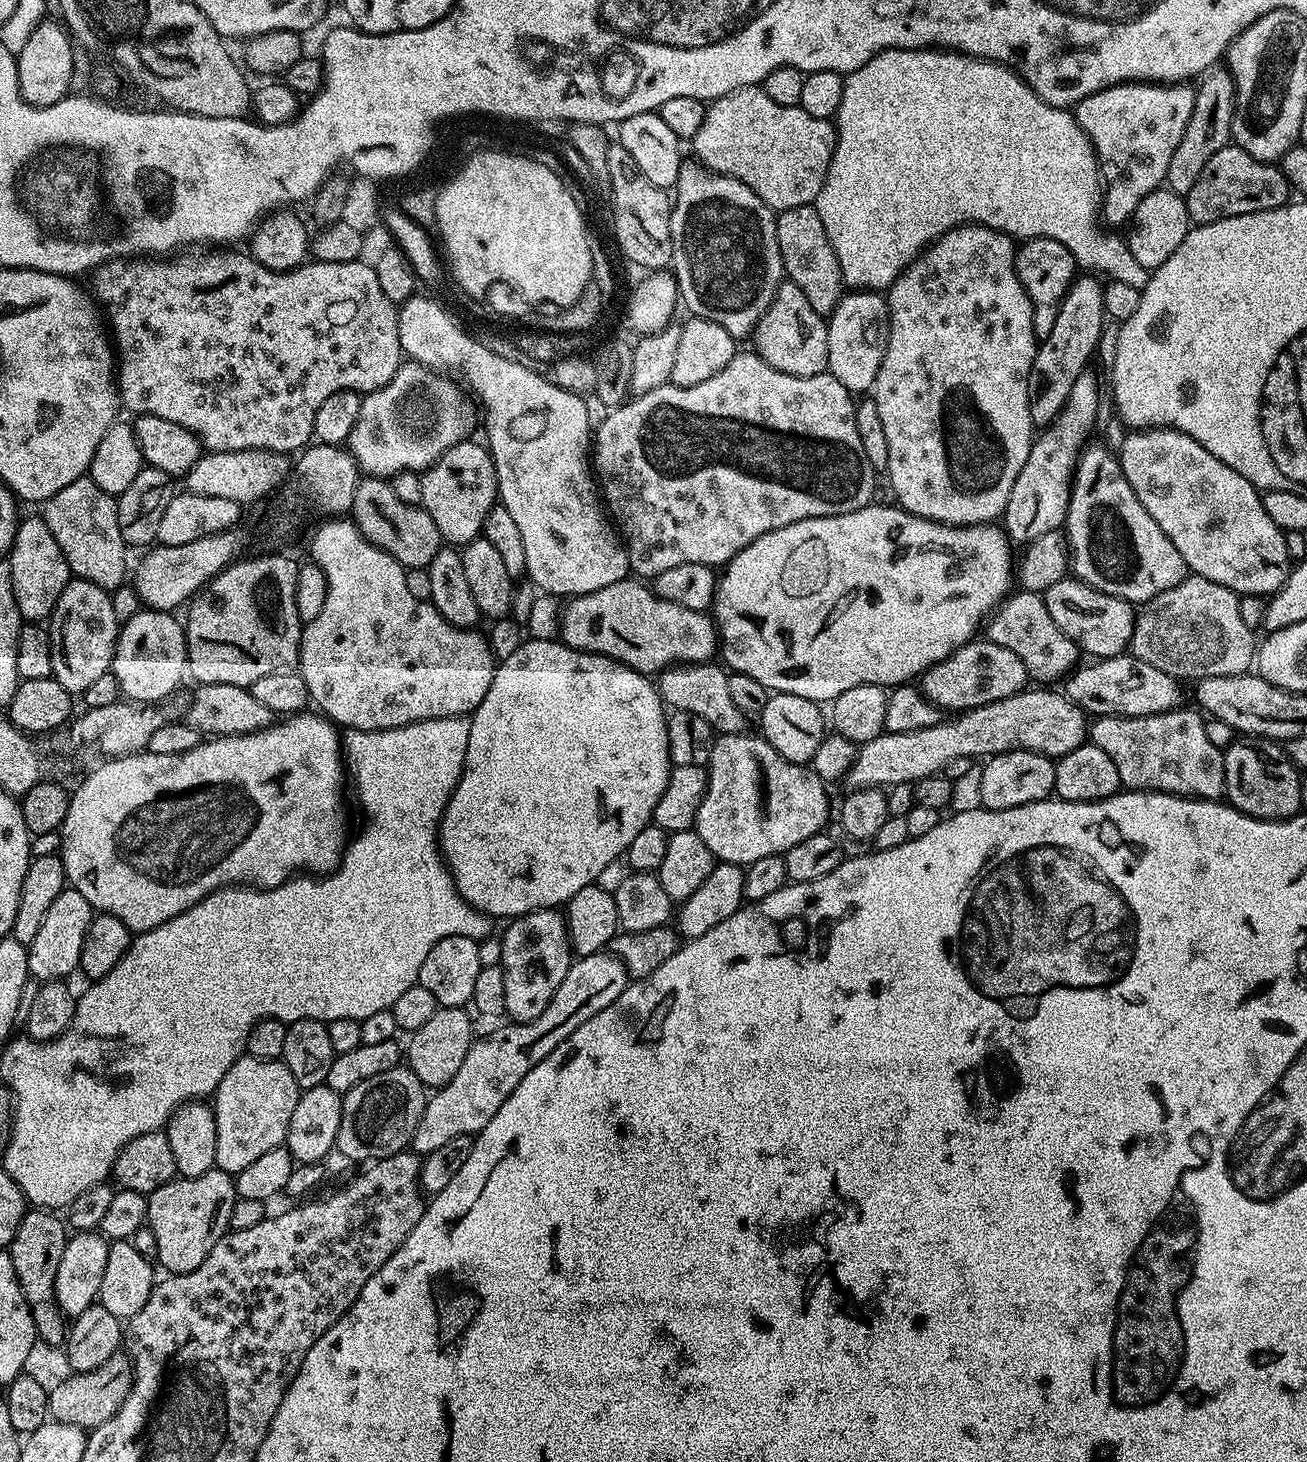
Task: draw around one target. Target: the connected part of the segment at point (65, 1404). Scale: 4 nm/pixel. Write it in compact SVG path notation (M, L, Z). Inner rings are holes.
M127 1355L112 1356L93 1372L77 1372L48 1392L48 1415L57 1424L69 1424L85 1430L108 1421L132 1389L132 1364Z

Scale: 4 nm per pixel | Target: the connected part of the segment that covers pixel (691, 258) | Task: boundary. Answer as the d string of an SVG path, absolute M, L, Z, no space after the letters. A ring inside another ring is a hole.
M681 163L678 182L674 189L674 203L670 218L670 238L672 239L671 271L679 288L679 299L689 308L693 317L710 322L718 322L737 338L747 337L756 331L757 322L774 302L776 291L785 283L784 263L778 250L776 237L776 216L742 182L729 176L719 176L709 172L699 163Z

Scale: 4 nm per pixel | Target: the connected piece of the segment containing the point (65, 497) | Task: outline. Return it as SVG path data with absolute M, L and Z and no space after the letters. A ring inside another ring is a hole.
M81 478L70 482L70 486L58 490L58 494L42 504L42 518L46 526L50 526L54 542L58 542L73 577L109 590L125 583L127 576L124 575L130 572L129 549L122 538L122 530L118 530L116 501L117 497L102 490L90 478Z

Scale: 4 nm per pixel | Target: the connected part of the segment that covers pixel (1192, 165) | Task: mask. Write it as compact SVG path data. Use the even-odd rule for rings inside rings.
M1213 67L1195 85L1195 89L1194 114L1190 114L1190 122L1186 122L1182 142L1178 142L1174 154L1170 157L1170 166L1166 166L1166 178L1164 179L1168 191L1176 192L1182 197L1187 196L1194 182L1198 182L1198 174L1202 174L1206 162L1210 162L1210 158L1214 158L1214 154L1231 141L1232 115L1236 105L1236 82L1227 67Z

